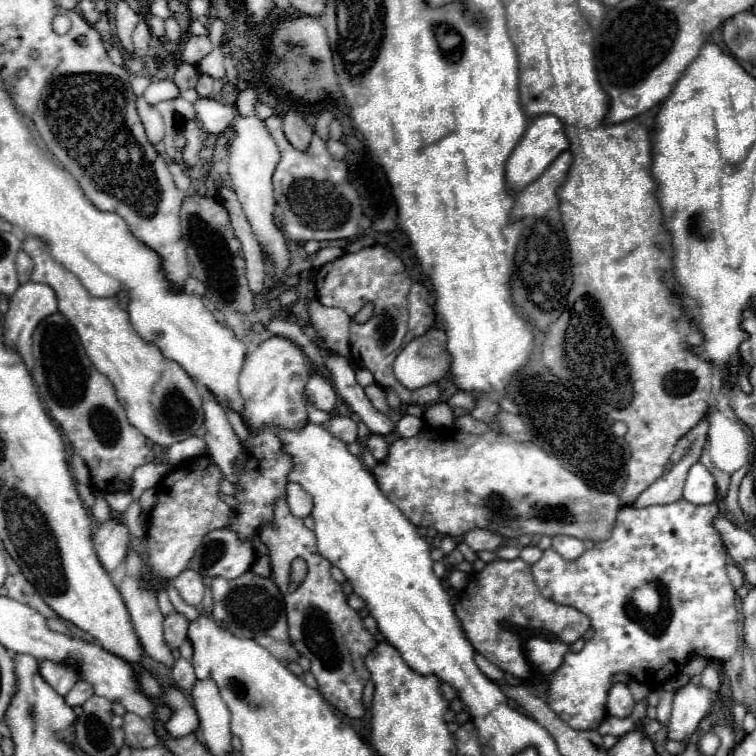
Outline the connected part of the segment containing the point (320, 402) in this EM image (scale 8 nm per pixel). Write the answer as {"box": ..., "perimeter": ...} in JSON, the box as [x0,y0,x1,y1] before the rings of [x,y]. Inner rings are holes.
{"box":[306,373,336,413],"perimeter":[[[312,373],[306,383],[306,397],[314,403],[314,407],[330,413],[336,405],[336,391],[332,383],[320,373]]]}

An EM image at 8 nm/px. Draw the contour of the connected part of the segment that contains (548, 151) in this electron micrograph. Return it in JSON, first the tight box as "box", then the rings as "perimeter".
{"box":[506,115,570,191],"perimeter":[[[538,115],[536,119],[532,119],[530,127],[526,129],[524,137],[520,139],[520,143],[516,145],[516,149],[512,151],[506,163],[508,187],[512,191],[520,191],[522,187],[526,187],[546,171],[546,167],[550,165],[550,161],[554,161],[554,157],[558,157],[558,153],[566,151],[568,147],[570,147],[570,141],[566,137],[564,123],[556,115]]]}

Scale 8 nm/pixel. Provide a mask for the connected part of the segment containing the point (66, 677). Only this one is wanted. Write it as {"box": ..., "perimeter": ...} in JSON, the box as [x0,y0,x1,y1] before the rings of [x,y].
{"box":[40,661,78,695],"perimeter":[[[42,661],[40,663],[40,673],[44,677],[44,681],[58,693],[58,695],[66,695],[72,685],[78,681],[78,673],[68,667],[68,665],[56,665],[52,661]]]}

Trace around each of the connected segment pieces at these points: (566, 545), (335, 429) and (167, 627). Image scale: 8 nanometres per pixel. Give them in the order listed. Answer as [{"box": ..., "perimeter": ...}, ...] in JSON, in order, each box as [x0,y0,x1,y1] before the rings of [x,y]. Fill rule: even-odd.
[{"box":[552,537,586,561],"perimeter":[[[552,537],[552,549],[558,551],[568,561],[578,559],[586,551],[584,541],[576,537]]]},{"box":[328,415,358,443],"perimeter":[[[332,415],[332,419],[328,421],[328,429],[332,435],[342,439],[344,443],[356,441],[356,429],[358,429],[356,421],[352,421],[346,415]]]},{"box":[164,613,188,651],"perimeter":[[[172,613],[164,619],[164,641],[172,651],[186,641],[186,629],[188,629],[188,619],[180,613]]]}]

